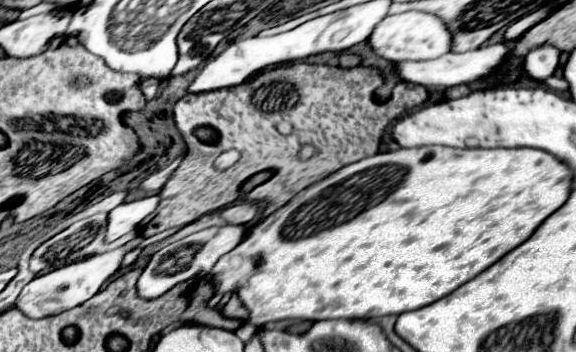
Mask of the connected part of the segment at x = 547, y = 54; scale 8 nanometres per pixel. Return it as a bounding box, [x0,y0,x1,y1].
[524,45,560,81]

